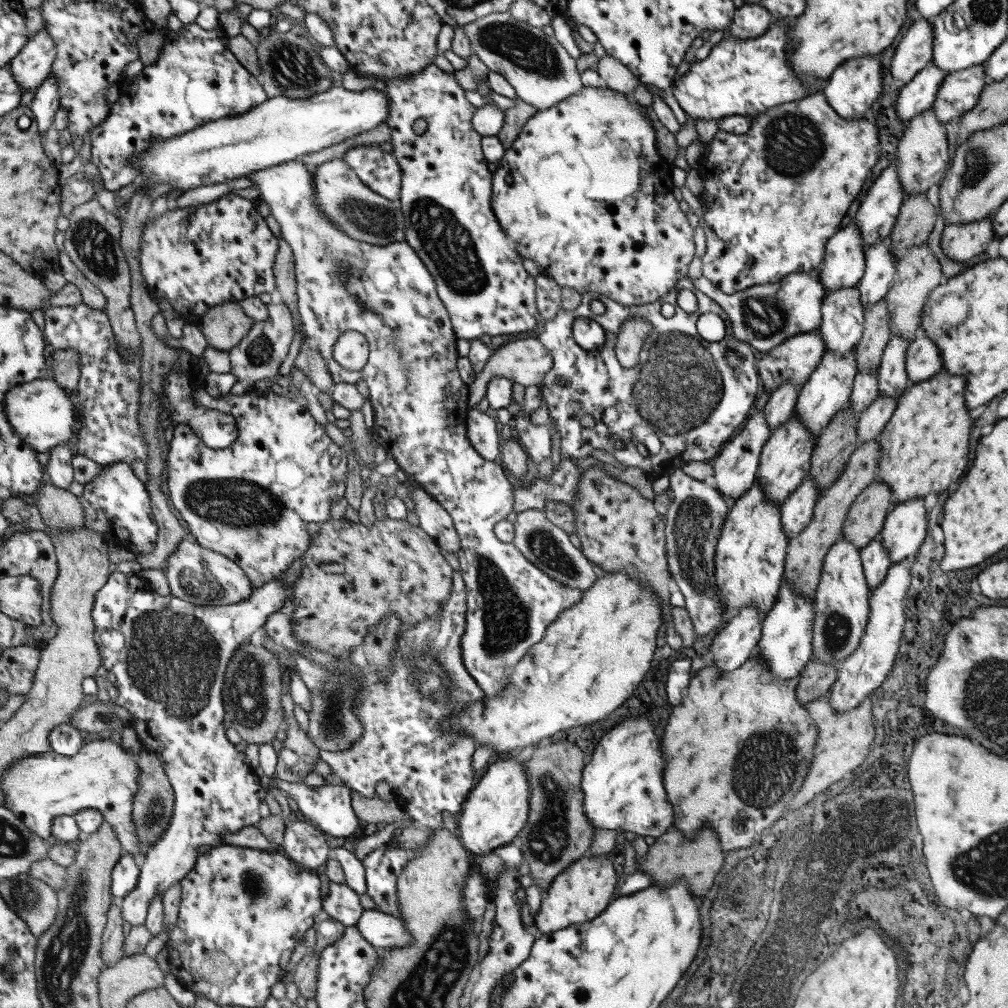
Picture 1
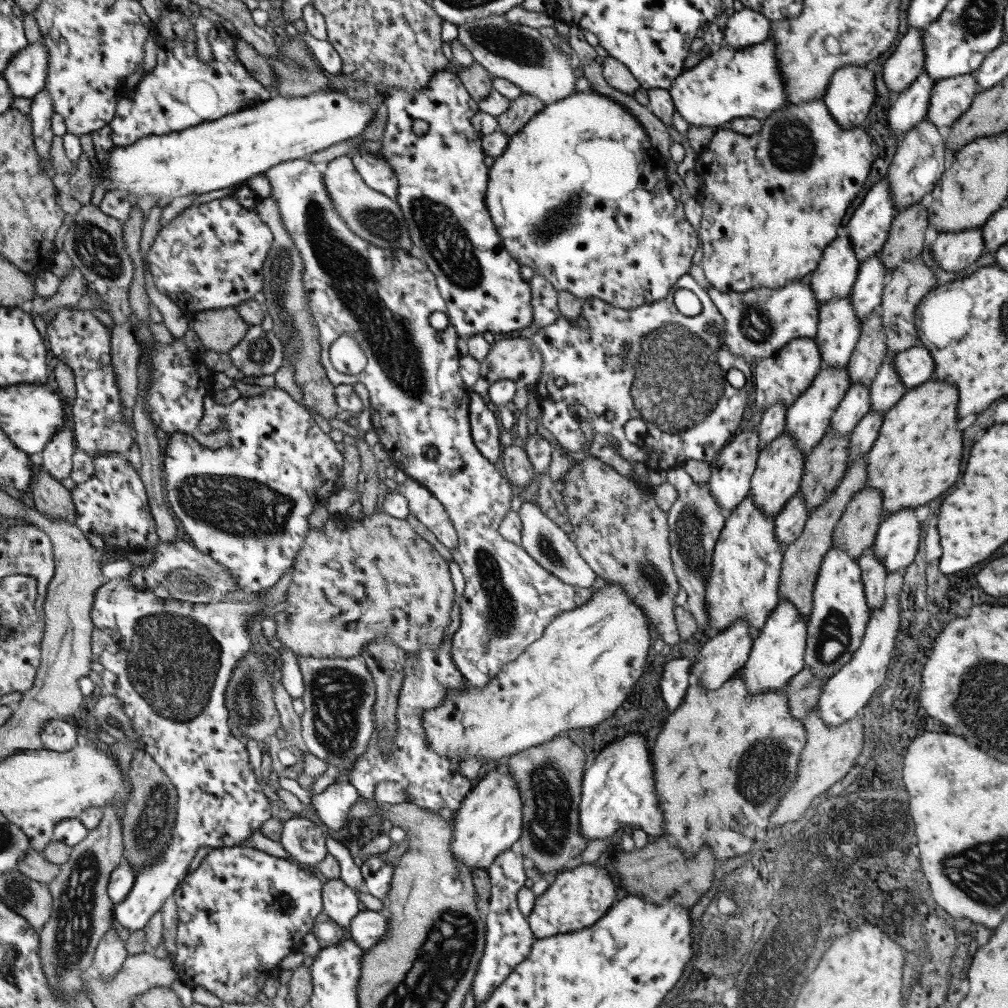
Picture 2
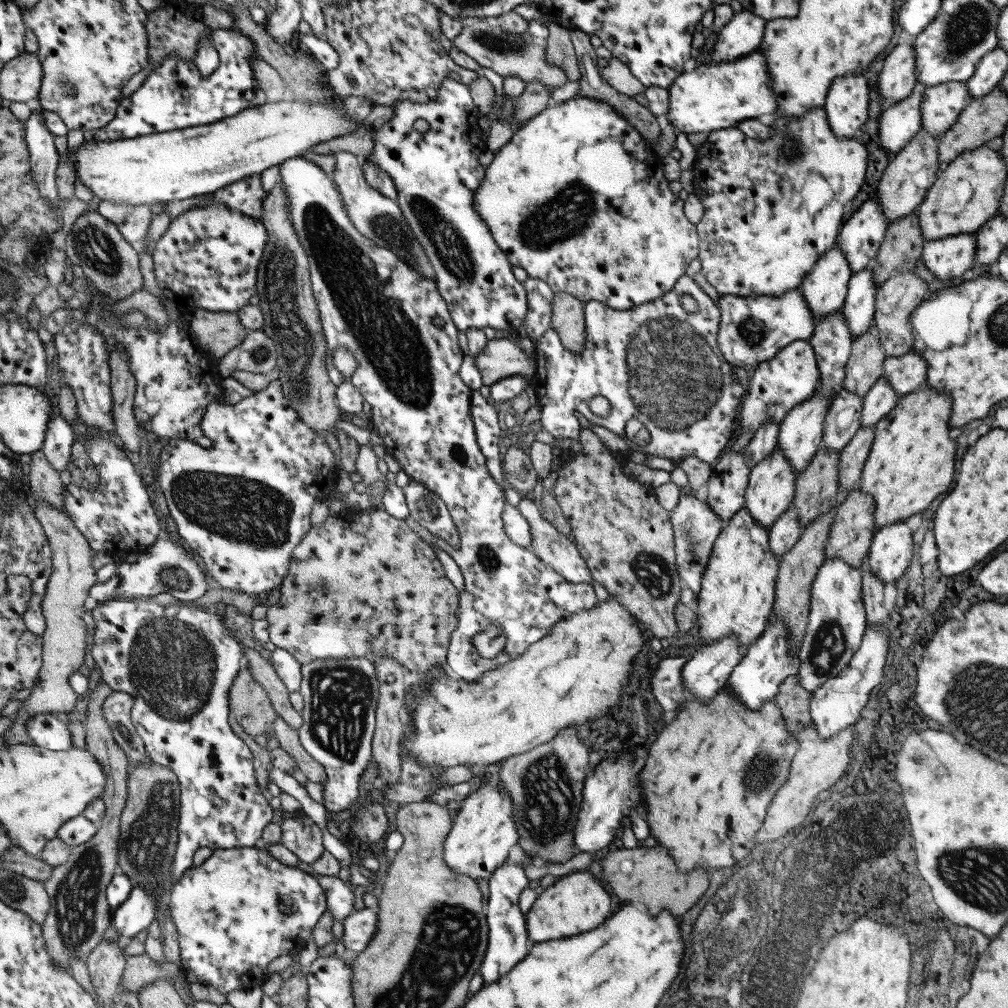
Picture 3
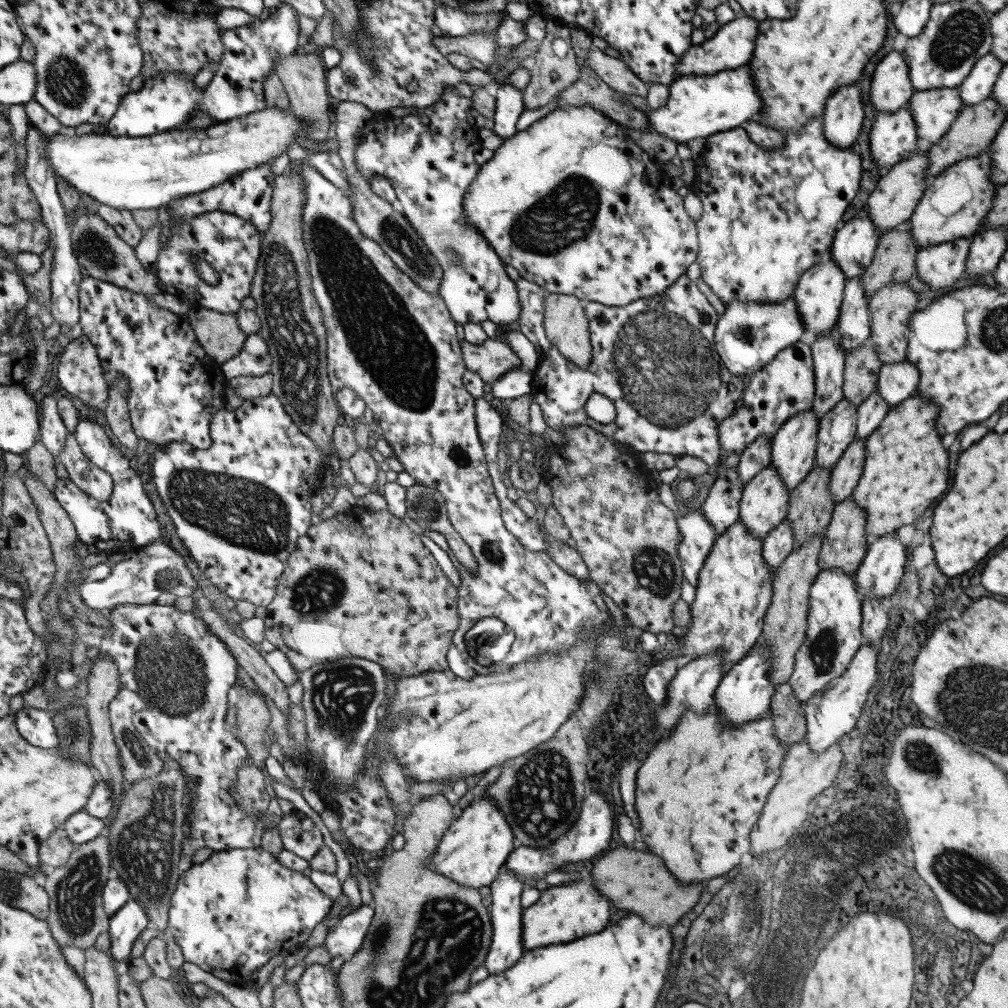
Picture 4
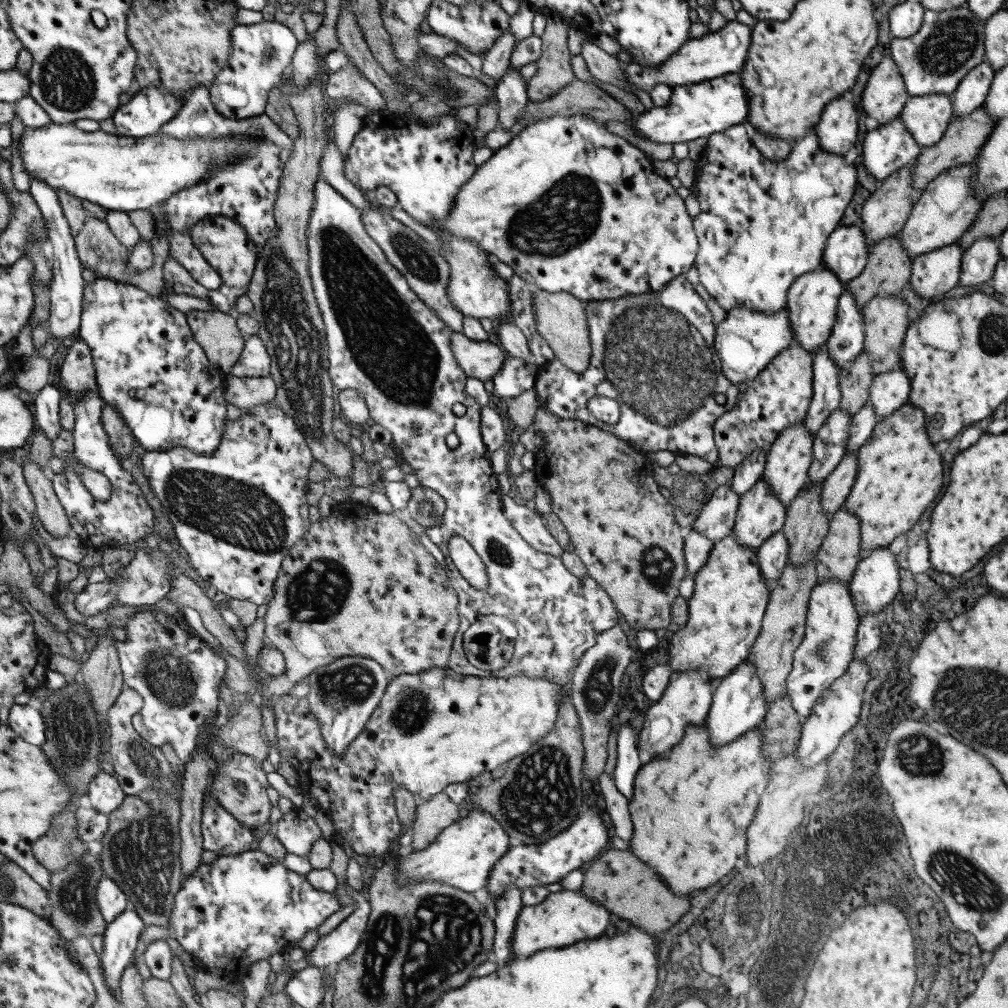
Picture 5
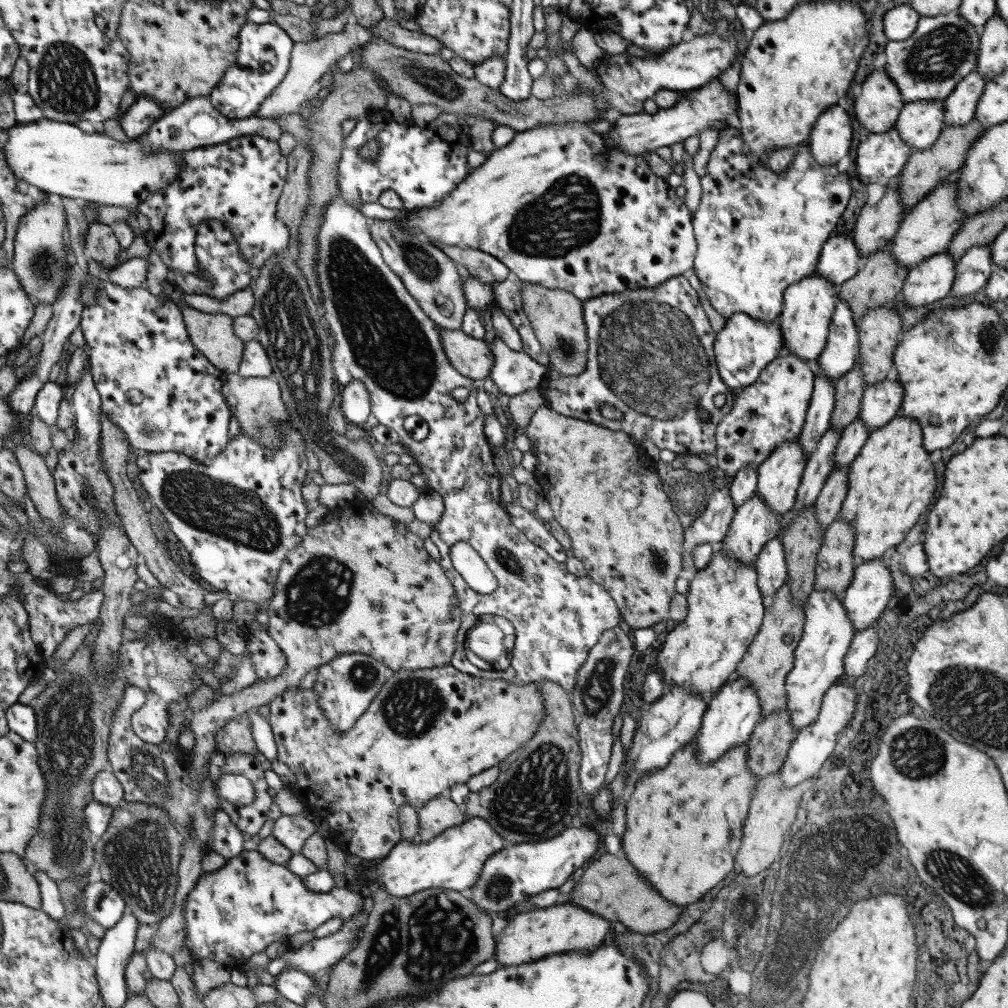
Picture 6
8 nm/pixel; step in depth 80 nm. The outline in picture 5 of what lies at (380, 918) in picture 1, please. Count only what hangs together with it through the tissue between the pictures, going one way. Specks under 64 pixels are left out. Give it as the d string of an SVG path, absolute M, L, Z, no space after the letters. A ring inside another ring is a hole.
M344 881L345 892L355 900L357 908L340 922L331 932L320 936L311 950L305 951L304 957L310 966L325 968L325 966L337 966L348 954L351 954L365 930L370 904L363 893L358 893Z

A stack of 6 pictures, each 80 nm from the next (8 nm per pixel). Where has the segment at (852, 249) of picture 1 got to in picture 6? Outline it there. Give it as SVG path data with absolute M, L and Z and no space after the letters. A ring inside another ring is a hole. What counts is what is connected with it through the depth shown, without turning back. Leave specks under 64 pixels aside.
M813 274L784 288L781 312L777 318L784 353L793 353L799 359L812 364L820 356L826 341L828 324L834 311L831 288L833 284L825 280L823 276Z

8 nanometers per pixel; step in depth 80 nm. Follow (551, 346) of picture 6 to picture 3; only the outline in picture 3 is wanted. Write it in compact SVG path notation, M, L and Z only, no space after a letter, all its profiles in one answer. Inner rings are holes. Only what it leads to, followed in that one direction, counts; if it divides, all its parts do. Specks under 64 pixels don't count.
M554 293L551 299L550 328L554 330L556 342L562 351L579 355L584 342L584 303L565 293Z

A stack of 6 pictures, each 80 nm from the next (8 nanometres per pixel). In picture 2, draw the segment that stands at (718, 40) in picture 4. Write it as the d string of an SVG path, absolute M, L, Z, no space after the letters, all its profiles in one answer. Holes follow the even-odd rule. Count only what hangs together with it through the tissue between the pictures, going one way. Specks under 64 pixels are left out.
M750 8L734 11L728 15L723 29L723 46L745 48L764 41L769 37L769 23L768 18Z

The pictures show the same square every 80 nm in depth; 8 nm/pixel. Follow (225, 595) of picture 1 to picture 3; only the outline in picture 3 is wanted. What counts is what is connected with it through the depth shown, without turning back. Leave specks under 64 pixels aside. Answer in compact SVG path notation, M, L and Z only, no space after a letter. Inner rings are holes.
M159 537L157 541L150 544L144 552L137 555L136 562L121 562L115 570L115 576L111 576L107 582L93 584L89 588L89 597L96 603L103 603L117 597L133 599L133 597L151 597L165 593L178 601L191 602L201 597L206 591L207 574L202 572L199 564L184 549Z

